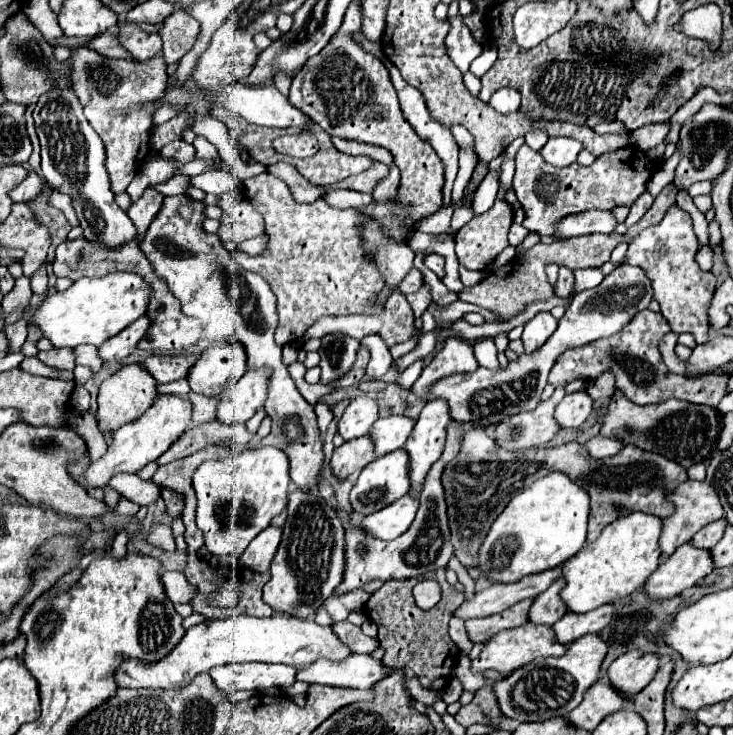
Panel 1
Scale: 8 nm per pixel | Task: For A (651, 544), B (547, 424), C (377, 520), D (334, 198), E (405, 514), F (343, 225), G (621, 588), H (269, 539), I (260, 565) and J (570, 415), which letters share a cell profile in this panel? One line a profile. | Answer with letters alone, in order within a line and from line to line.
A G
B
C E
D
F
H I
J

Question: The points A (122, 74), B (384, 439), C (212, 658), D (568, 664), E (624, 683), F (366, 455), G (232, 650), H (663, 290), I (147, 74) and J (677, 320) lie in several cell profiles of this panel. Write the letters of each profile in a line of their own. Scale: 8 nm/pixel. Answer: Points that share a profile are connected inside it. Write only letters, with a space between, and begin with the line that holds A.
A I
B
C G
D
E
F
H J

